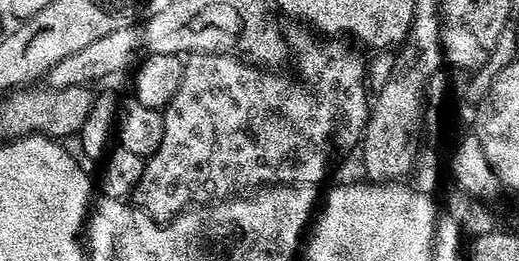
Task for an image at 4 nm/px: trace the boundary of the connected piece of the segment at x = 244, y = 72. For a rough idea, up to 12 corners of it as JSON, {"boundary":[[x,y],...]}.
{"boundary":[[287,28],[303,85],[185,58],[133,204],[321,186],[372,108],[349,40]]}

